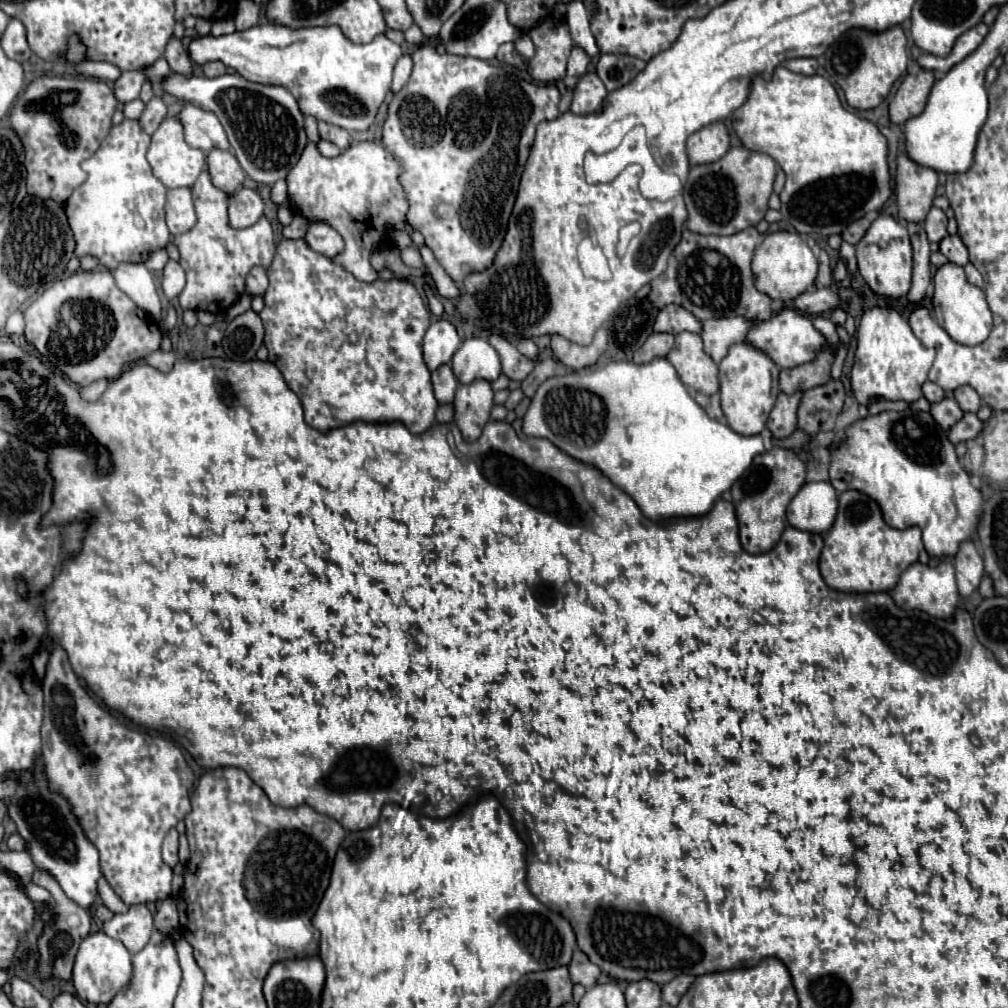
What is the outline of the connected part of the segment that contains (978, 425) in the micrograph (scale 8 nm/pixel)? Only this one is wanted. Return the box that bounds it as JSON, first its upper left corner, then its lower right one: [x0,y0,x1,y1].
[947,413,983,445]

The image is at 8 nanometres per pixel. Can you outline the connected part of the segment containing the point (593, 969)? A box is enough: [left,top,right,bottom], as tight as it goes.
[569,951,601,989]

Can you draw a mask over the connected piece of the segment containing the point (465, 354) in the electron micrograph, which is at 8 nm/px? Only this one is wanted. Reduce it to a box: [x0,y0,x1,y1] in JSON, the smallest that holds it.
[451,337,501,383]

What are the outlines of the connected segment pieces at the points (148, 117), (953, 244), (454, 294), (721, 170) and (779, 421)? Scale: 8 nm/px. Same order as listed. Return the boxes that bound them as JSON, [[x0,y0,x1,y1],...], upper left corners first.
[[139,97,167,133],[941,235,969,265],[419,247,461,299],[683,147,775,235],[767,389,803,437]]

